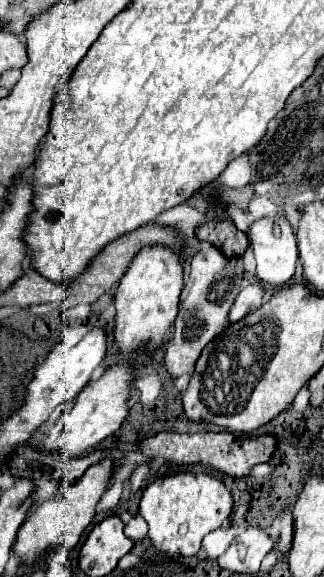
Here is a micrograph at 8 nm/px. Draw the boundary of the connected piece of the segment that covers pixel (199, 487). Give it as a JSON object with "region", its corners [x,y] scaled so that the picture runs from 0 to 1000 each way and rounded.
{"region":[[[540,818],[472,832],[429,870],[429,891],[460,908],[466,943],[509,964],[602,964],[633,925],[657,922],[713,891],[719,863],[694,839],[633,818]]]}

